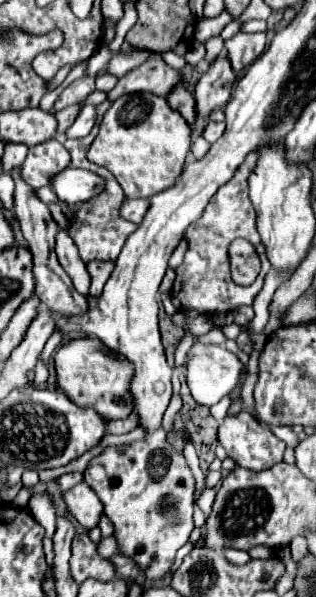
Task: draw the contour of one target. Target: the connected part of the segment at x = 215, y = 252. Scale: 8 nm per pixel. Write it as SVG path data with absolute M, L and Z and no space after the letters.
M249 155L245 159L245 163L235 171L235 175L229 179L229 183L225 183L209 201L205 213L201 215L201 219L197 223L193 223L191 227L187 227L185 231L185 241L187 241L187 253L183 259L183 265L177 269L177 277L175 279L175 287L171 291L171 299L173 305L183 311L183 309L199 309L207 315L219 313L219 311L235 311L237 307L243 305L251 305L253 297L259 293L261 285L263 285L263 277L269 271L269 261L265 257L263 248L256 248L256 252L261 260L261 270L257 281L249 287L241 287L235 285L231 281L231 273L229 273L229 257L227 257L227 249L229 243L237 237L243 237L252 244L259 244L261 239L257 235L257 227L255 227L255 211L253 205L249 201L249 185L247 185L247 175L253 171L253 167L257 165L259 155Z

